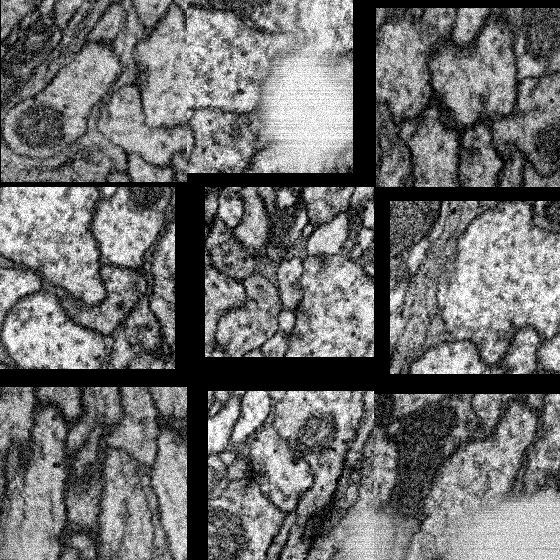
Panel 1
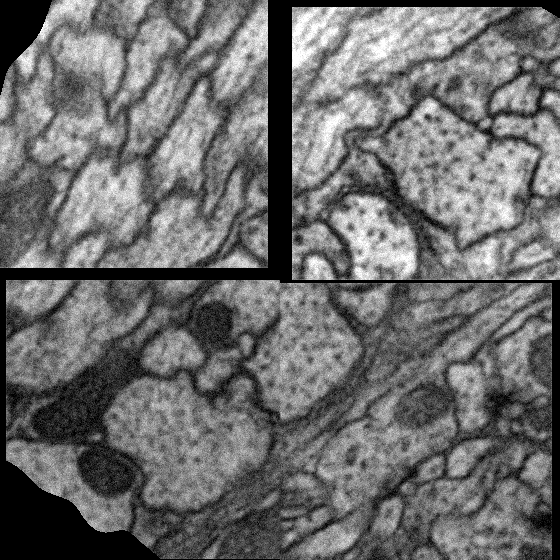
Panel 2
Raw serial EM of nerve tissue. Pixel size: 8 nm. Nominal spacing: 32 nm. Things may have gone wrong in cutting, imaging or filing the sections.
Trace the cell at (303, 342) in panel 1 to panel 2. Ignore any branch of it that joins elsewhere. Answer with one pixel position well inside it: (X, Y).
(362, 461)

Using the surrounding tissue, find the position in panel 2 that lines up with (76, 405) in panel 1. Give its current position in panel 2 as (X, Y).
(196, 85)

